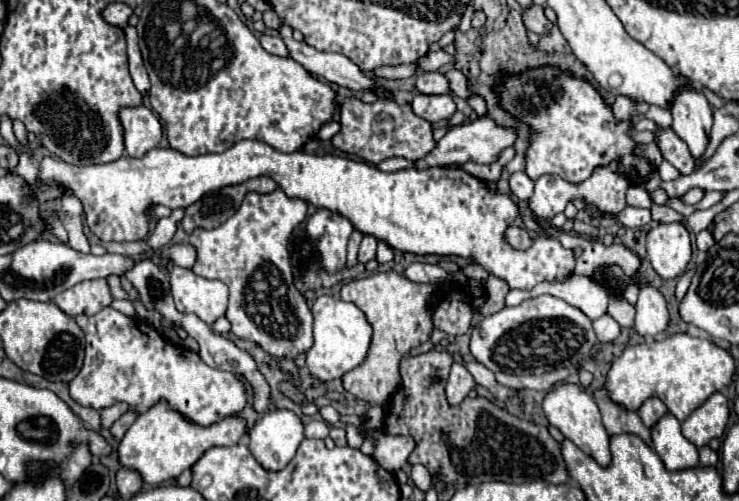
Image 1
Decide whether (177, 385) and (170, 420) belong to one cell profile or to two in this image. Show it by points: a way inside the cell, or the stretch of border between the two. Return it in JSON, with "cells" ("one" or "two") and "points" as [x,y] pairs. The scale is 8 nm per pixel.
{"cells":"two","points":[[144,413],[154,407],[154,405],[158,405],[160,401],[165,401],[170,406],[170,409],[181,413],[188,421],[198,425]]}

